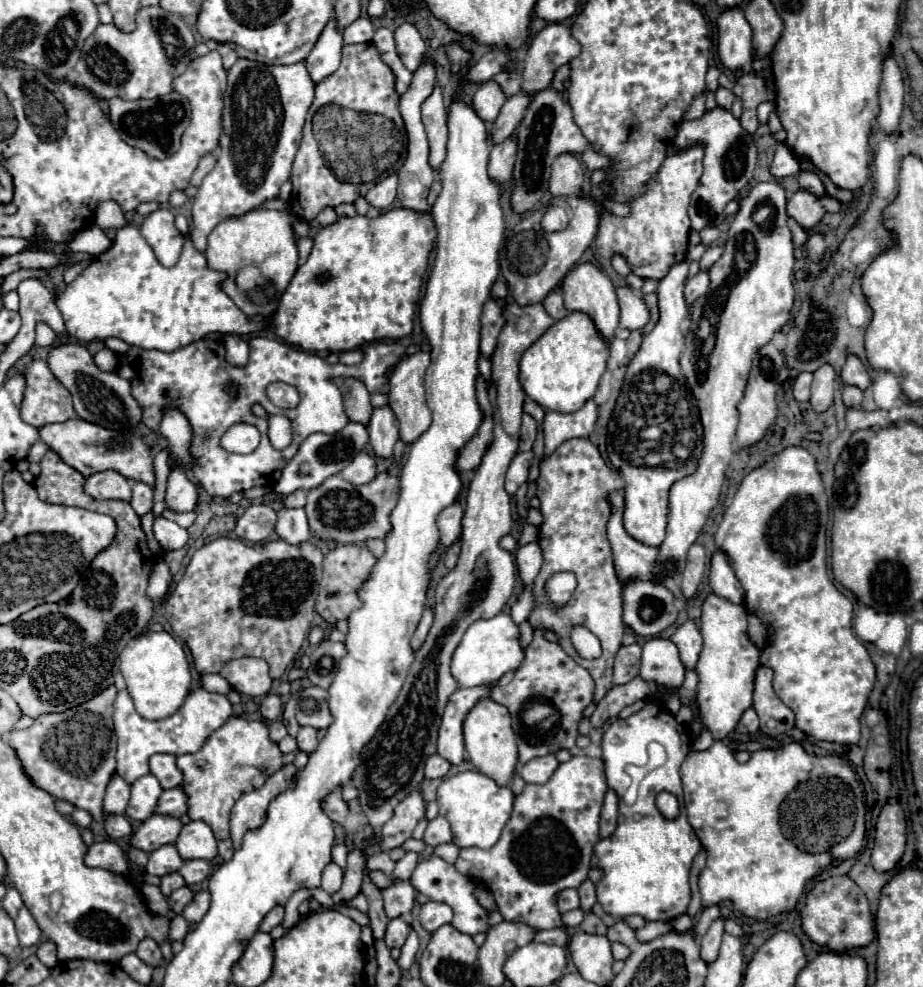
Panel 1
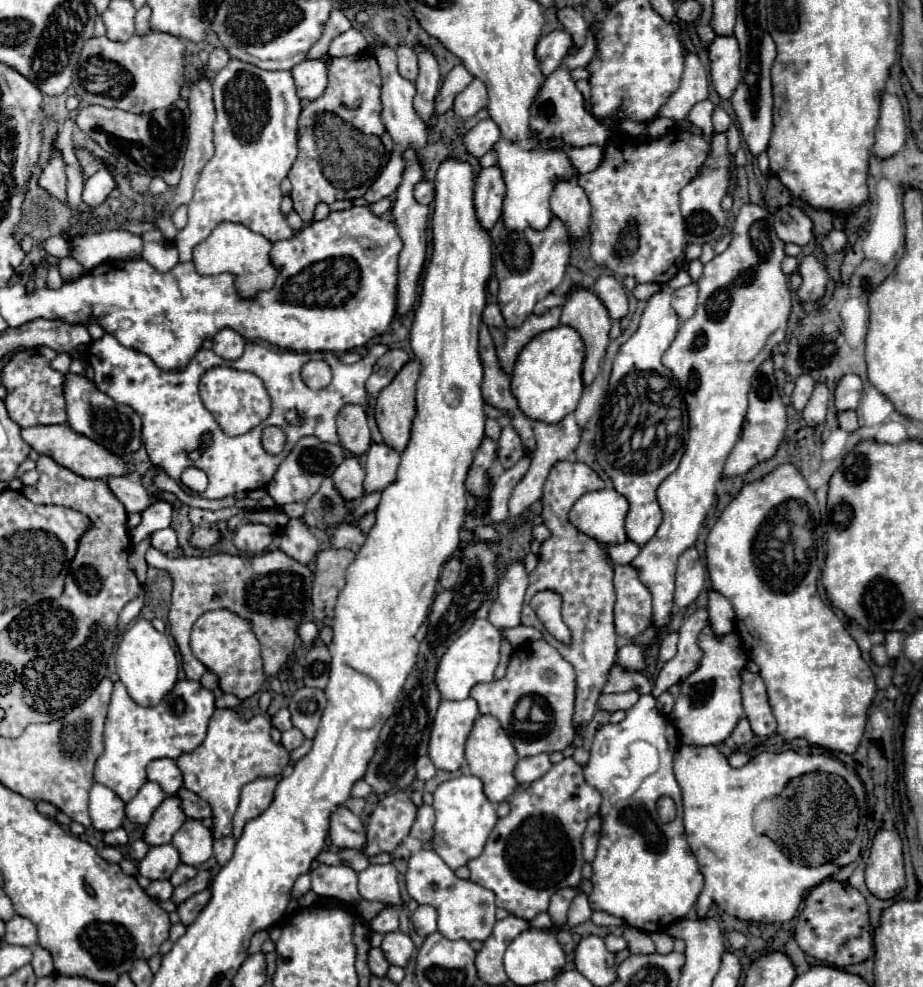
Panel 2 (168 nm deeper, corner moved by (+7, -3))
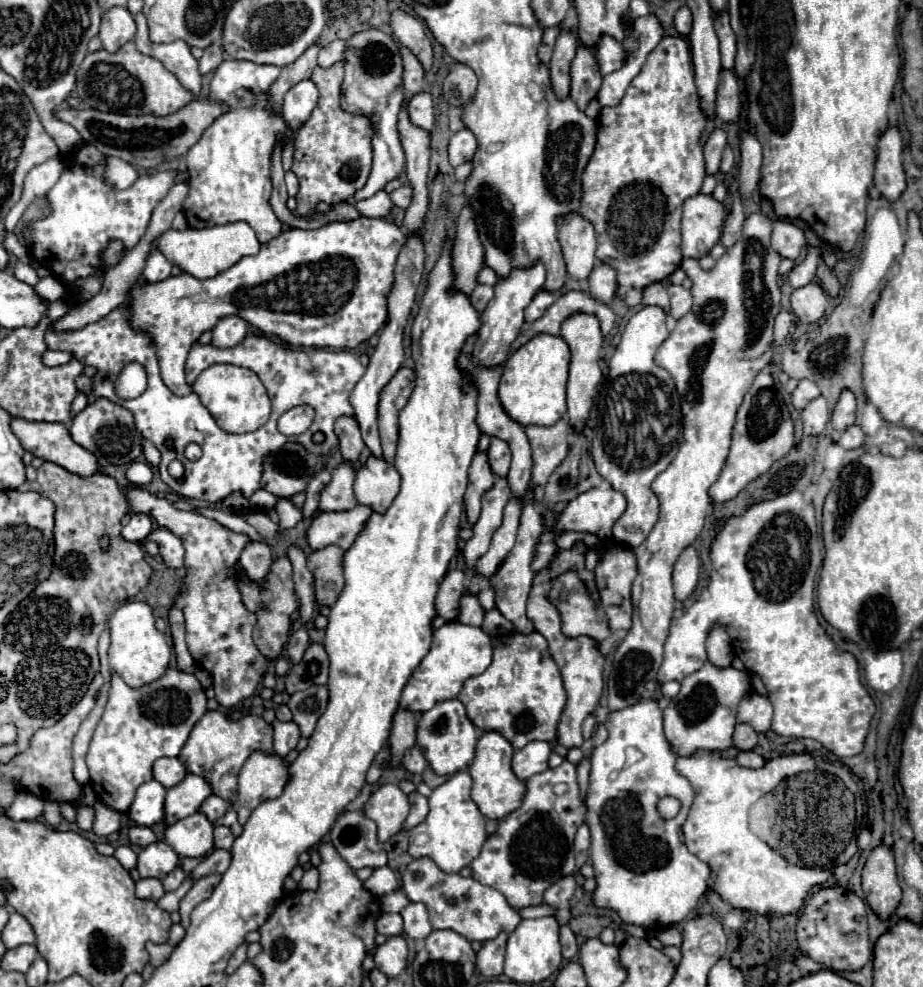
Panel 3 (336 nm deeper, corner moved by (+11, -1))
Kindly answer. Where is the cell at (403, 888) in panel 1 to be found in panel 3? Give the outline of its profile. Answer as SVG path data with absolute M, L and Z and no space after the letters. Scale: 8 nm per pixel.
M381 914L377 920L377 932L383 936L399 936L403 932L403 920L399 914Z

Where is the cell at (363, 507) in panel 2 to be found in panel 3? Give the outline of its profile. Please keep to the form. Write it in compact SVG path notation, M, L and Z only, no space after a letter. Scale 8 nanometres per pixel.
M357 504L345 512L323 512L311 520L307 528L307 542L313 550L327 548L331 544L349 550L357 532L365 528L365 520L369 520L371 508Z

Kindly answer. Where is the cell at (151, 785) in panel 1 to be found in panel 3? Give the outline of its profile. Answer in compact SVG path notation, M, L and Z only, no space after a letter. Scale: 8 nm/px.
M157 780L139 786L135 802L129 808L129 818L139 826L153 826L165 820L165 794L167 788Z

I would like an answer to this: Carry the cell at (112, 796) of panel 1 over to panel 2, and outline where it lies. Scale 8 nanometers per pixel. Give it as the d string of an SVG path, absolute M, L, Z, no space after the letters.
M93 784L91 796L89 796L89 814L93 820L93 826L101 832L109 832L121 826L125 818L125 802L107 786Z

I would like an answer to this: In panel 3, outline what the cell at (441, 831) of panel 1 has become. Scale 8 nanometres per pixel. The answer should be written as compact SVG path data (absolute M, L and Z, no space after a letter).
M411 792L409 794L409 802L411 802L411 810L409 810L409 816L405 820L405 830L411 830L415 828L417 824L421 824L429 812L429 806L427 806L427 798L421 796L419 792Z

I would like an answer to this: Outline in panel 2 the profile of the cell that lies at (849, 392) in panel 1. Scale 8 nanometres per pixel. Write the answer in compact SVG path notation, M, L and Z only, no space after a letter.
M843 410L843 412L839 412L839 426L843 428L843 430L847 430L847 432L853 432L853 430L857 430L857 414L853 412L853 410Z

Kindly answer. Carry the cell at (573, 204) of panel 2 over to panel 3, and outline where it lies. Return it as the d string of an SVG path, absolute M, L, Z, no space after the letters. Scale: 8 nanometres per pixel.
M569 214L559 220L559 242L569 276L573 280L585 280L597 262L593 226L579 214Z

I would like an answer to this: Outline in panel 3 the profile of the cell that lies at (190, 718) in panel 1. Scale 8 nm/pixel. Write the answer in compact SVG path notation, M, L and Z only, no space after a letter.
M169 666L165 676L141 688L129 688L121 676L113 674L105 712L93 732L85 758L97 800L117 812L127 812L137 788L151 780L153 762L161 756L179 756L191 728L205 712L207 698L201 684L193 674L179 668Z

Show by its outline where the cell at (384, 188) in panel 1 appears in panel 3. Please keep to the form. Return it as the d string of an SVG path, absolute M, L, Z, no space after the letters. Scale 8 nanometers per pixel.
M377 28L355 32L351 38L347 38L343 66L345 76L341 84L341 108L355 116L367 116L373 124L373 168L367 184L353 196L353 202L359 202L383 190L385 184L397 178L405 168L405 154L397 132L397 116L407 100L405 88L401 84L401 46L393 40L393 36Z

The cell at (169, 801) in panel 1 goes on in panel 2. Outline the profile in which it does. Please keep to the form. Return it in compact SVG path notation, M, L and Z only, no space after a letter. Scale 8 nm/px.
M181 788L181 790L177 790L175 796L181 798L181 810L185 812L187 818L195 818L195 820L211 818L211 808L209 808L209 804L203 802L197 794Z

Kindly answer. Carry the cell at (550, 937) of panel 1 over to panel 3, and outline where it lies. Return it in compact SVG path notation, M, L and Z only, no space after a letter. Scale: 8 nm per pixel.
M561 926L561 944L563 944L563 958L565 960L571 960L575 958L577 954L577 940L575 940L575 934L571 932L569 926Z

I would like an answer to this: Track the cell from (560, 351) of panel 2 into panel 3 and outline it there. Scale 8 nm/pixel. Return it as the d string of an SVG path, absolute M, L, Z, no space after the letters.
M537 334L533 340L511 354L499 380L499 402L517 424L553 426L559 418L563 418L563 414L567 414L565 384L569 356L571 354L565 340L551 334Z

